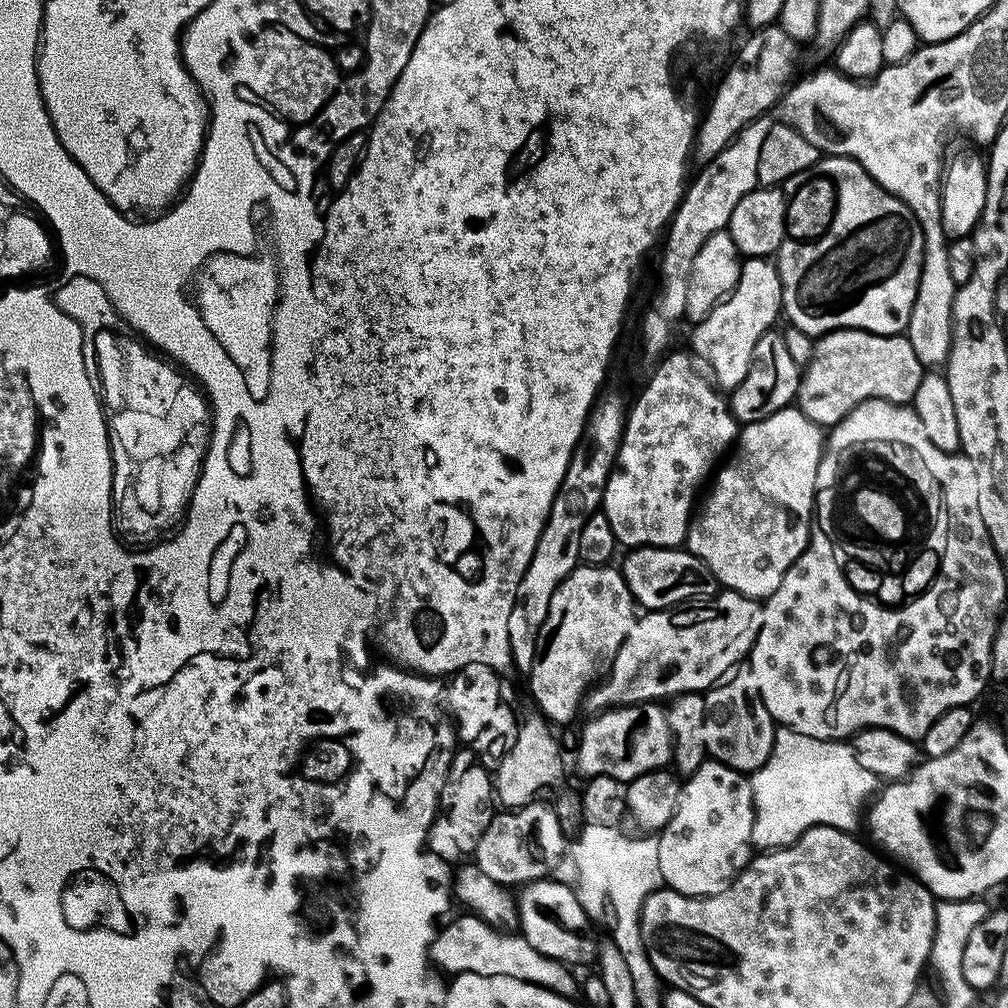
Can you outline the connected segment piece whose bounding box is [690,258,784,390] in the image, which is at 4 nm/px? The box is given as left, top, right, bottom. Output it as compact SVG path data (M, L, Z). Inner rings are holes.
M764 258L745 259L735 290L716 308L720 316L712 312L693 327L696 329L692 332L691 351L712 367L711 375L715 383L724 390L737 388L744 381L753 367L754 353L760 347L760 339L771 329L768 327L775 322L776 312L778 316L784 302L779 267L772 272L764 272L764 276L756 276L756 268L764 268ZM748 272L752 272L752 280L764 280L764 284L752 284L752 288L748 288ZM712 320L716 320L716 324L712 324Z

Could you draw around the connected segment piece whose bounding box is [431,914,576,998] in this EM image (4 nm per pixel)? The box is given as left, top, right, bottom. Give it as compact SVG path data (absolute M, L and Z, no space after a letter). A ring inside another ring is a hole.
M462 914L461 922L449 921L445 929L436 933L432 941L431 963L441 971L450 973L454 970L471 969L472 971L489 973L511 973L512 976L525 977L526 982L540 984L550 991L558 992L566 997L575 997L576 980L571 976L569 969L561 961L552 960L543 956L530 942L526 942L523 934L511 936L510 931L498 931L487 921L477 923L480 937L473 924L471 915ZM568 971L568 972L567 972Z

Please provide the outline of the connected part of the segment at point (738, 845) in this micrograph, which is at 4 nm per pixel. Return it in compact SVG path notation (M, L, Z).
M711 758L705 759L698 770L681 783L678 806L670 822L659 833L660 841L655 841L656 867L661 881L684 896L713 896L727 888L736 873L746 868L754 855L752 823L755 817L751 779L735 768L719 764Z

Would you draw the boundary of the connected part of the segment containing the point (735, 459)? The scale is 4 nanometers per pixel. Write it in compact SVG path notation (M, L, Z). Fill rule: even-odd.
M789 406L778 410L758 422L743 425L743 427L739 429L738 443L735 445L731 455L727 457L727 460L729 459L728 465L726 465L724 469L721 467L719 471L715 473L714 479L711 481L711 484L713 483L712 489L709 490L708 497L704 500L704 509L701 510L700 517L698 517L698 512L695 519L689 523L686 537L687 551L693 552L693 554L715 574L717 581L719 581L725 589L737 592L743 596L748 596L751 600L759 601L763 601L765 598L772 596L774 590L778 590L778 586L782 582L786 570L790 570L790 566L804 553L804 547L808 545L808 537L812 530L814 501L816 498L816 475L818 474L820 457L824 455L825 447L826 436L822 431L821 425L814 423L810 418L806 418L806 414L802 414L799 407L796 406Z

